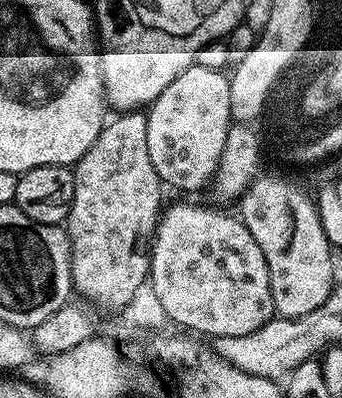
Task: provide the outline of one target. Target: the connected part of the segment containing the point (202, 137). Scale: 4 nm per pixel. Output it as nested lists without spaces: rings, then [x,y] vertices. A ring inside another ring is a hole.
[[[204,67],[185,69],[156,97],[146,108],[147,128],[145,141],[149,144],[149,161],[157,169],[160,179],[168,188],[180,187],[183,191],[195,191],[212,180],[219,167],[219,158],[227,140],[227,131],[232,126],[231,106],[229,105],[229,78],[223,71],[214,71]]]

